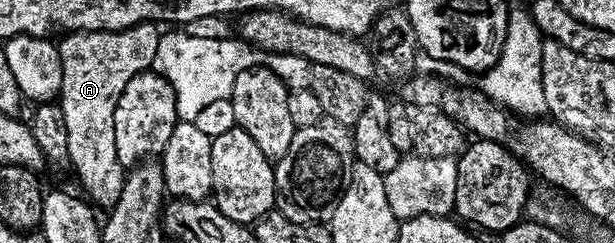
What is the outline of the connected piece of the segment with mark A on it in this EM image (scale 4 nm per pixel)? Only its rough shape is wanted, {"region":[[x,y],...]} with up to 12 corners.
{"region":[[160,28],[58,42],[69,163],[110,209],[127,174],[113,114],[154,66]]}

